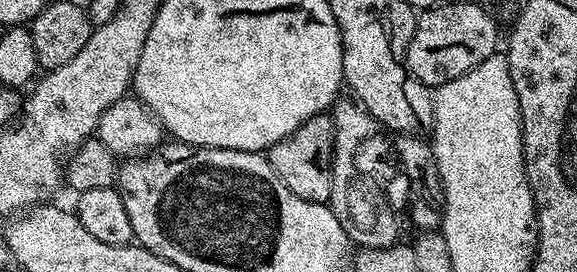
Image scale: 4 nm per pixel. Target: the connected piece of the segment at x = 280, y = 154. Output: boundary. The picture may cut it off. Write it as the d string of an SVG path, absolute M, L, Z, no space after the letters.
M322 113L311 117L295 133L283 137L275 145L271 145L267 158L271 169L279 173L279 177L295 193L295 197L303 197L303 201L329 203L333 198L333 146L335 145L335 125L333 116Z

